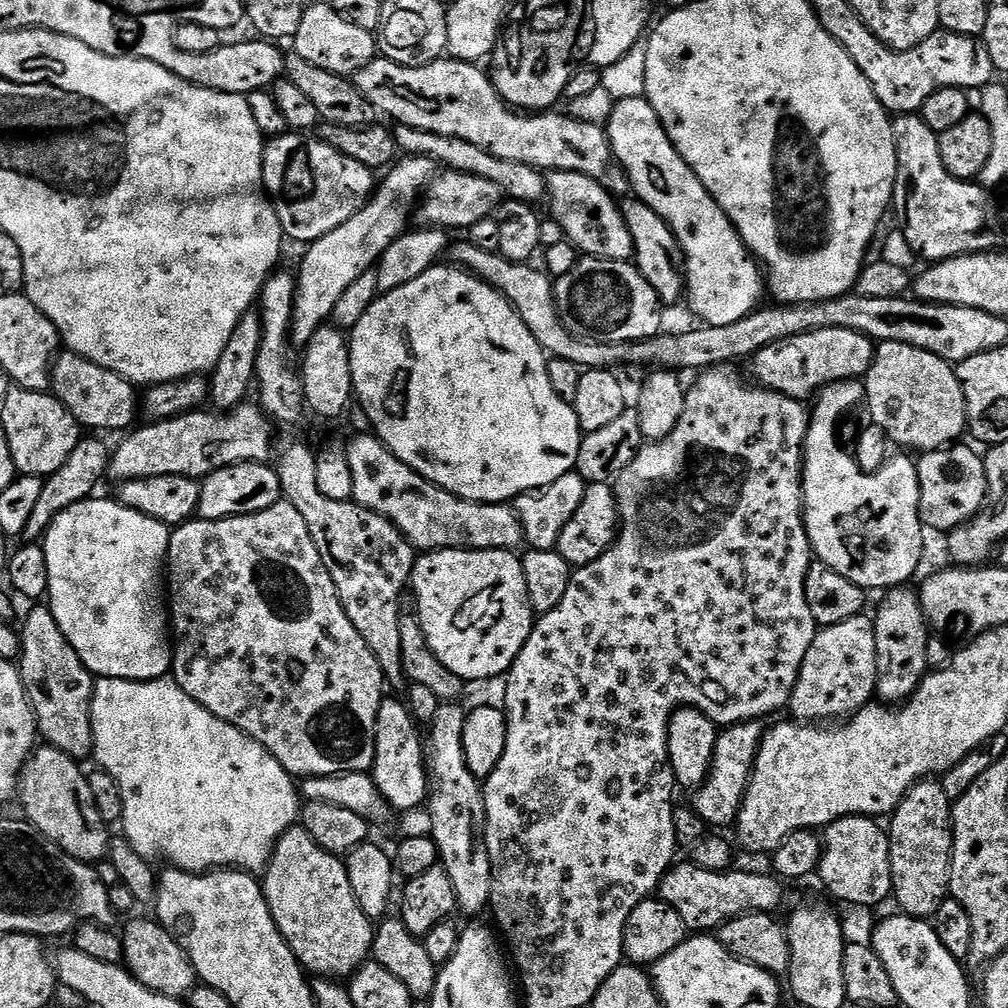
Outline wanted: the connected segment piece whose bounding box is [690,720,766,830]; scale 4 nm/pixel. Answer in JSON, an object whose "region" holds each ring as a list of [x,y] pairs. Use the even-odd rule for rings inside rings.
{"region":[[[746,720],[743,724],[729,724],[717,735],[714,746],[714,758],[708,776],[699,788],[695,789],[691,807],[713,829],[720,830],[723,824],[737,823],[740,807],[744,805],[744,795],[748,789],[748,778],[756,755],[760,749],[760,739],[764,737],[766,728],[760,720]]]}

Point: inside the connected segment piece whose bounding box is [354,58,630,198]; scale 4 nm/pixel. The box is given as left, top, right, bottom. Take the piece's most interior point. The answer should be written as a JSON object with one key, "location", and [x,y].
{"location":[453,98]}

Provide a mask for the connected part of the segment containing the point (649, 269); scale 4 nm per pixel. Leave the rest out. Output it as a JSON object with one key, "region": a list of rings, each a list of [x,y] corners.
{"region":[[[628,198],[620,204],[620,213],[624,215],[626,226],[630,226],[630,234],[634,238],[634,263],[636,269],[654,286],[661,305],[676,304],[686,296],[686,269],[684,267],[684,251],[670,226],[650,206],[646,206],[638,198]]]}

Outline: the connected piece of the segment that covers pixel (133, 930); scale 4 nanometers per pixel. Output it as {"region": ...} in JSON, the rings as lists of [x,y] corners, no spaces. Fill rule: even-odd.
{"region":[[[155,919],[132,920],[122,931],[124,942],[123,963],[126,965],[133,978],[142,982],[150,990],[158,994],[166,994],[177,998],[184,998],[197,987],[198,977],[190,958],[178,946],[174,939],[163,926]]]}

